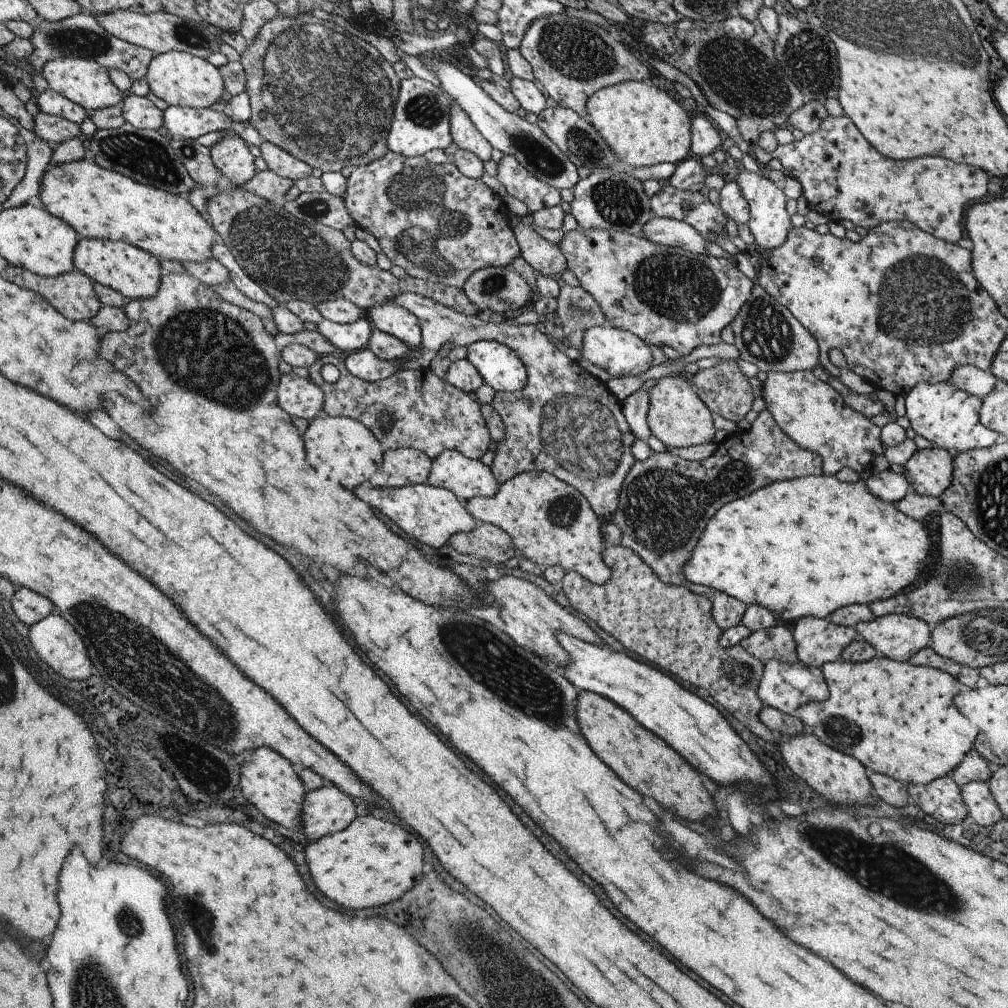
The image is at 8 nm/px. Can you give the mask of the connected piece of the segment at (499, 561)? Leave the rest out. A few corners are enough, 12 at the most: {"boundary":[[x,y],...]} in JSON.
{"boundary":[[480,523],[449,540],[462,554],[503,565],[517,554],[511,536]]}

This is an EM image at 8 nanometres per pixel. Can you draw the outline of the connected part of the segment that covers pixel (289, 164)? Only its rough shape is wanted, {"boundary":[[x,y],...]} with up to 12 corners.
{"boundary":[[262,140],[267,168],[285,179],[305,179],[313,167]]}

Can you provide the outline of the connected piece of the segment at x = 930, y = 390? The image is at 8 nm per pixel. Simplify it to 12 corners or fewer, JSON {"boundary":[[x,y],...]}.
{"boundary":[[949,381],[905,396],[916,434],[958,453],[1002,436],[979,419],[981,398]]}

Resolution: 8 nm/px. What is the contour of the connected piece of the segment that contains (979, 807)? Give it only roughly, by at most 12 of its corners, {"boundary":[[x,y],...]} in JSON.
{"boundary":[[989,786],[961,787],[968,818],[992,826],[1003,816]]}

